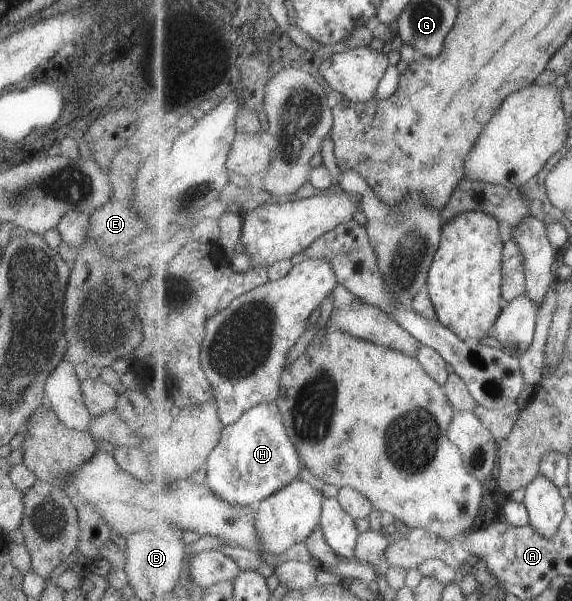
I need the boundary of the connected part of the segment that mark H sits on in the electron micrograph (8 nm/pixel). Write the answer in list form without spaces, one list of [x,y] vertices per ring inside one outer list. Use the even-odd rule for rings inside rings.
[[[274,402],[259,403],[245,411],[237,422],[225,426],[220,443],[212,450],[205,467],[207,471],[207,479],[204,479],[206,485],[215,491],[219,498],[237,506],[256,506],[262,500],[288,486],[296,478],[309,477],[305,464],[301,460],[301,453],[297,450],[296,444],[286,429],[281,409]]]

